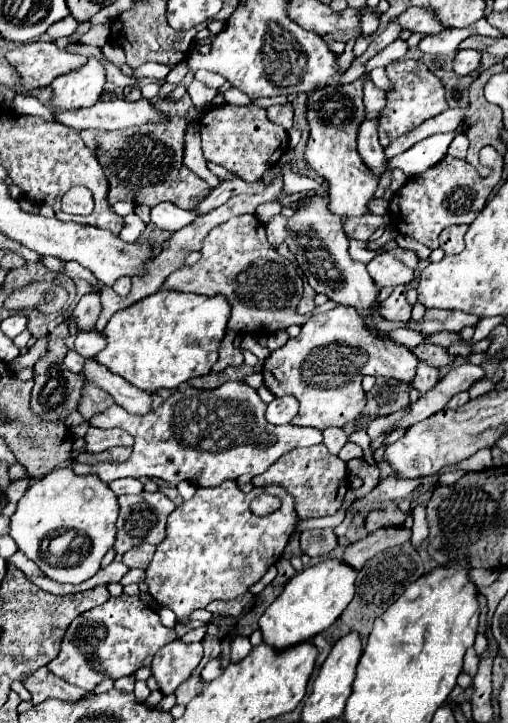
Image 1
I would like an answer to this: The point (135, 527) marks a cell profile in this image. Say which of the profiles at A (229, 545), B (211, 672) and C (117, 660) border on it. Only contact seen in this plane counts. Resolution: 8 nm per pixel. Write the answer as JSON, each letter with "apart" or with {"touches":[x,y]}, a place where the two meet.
{"A":{"touches":[165,526]},"B":"apart","C":"apart"}

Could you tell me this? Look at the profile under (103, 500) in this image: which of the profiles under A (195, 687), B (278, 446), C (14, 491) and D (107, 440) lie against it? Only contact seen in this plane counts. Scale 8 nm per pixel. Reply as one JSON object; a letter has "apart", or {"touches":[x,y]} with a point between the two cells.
{"A":"apart","B":{"touches":[87,474]},"C":{"touches":[21,495]},"D":"apart"}

